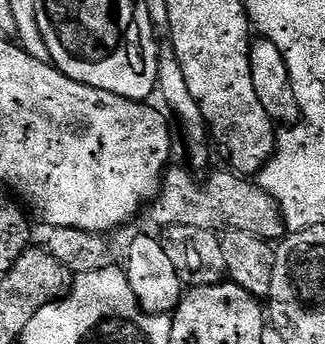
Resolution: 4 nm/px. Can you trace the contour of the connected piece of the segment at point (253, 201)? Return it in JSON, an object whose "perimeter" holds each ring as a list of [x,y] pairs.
{"perimeter":[[[167,167],[166,175],[162,177],[162,188],[149,205],[150,220],[158,224],[159,229],[197,226],[199,230],[219,234],[252,234],[267,242],[281,241],[287,235],[288,229],[282,220],[278,204],[253,179],[243,178],[233,170],[225,170],[226,172],[211,171],[207,180],[198,181],[194,177],[197,175],[189,167],[174,167]]]}

